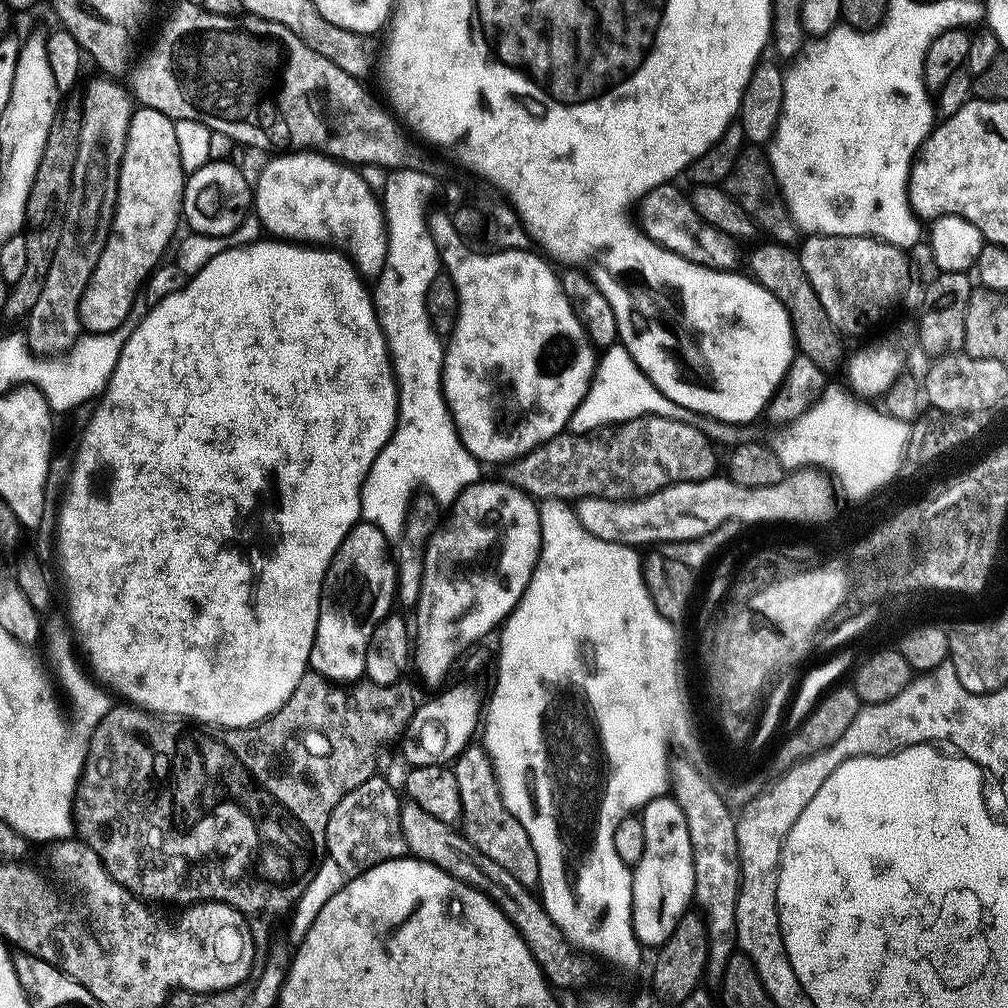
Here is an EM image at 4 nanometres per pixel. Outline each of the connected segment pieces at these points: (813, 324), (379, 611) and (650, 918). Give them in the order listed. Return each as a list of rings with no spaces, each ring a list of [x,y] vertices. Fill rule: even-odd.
[[[767,243],[762,248],[753,250],[751,275],[756,283],[770,290],[770,294],[776,296],[781,306],[788,311],[788,321],[792,323],[792,338],[799,355],[810,358],[814,366],[832,374],[844,356],[844,348],[840,345],[842,337],[830,318],[826,318],[826,310],[822,310],[818,294],[814,294],[814,286],[810,286],[810,278],[806,278],[806,270],[802,270],[799,255],[787,244]]]
[[[358,522],[346,534],[346,538],[342,538],[320,587],[318,626],[316,627],[316,637],[312,643],[312,653],[308,659],[311,671],[329,678],[339,678],[344,682],[359,681],[364,676],[366,646],[370,642],[374,626],[383,616],[393,611],[395,600],[396,565],[390,555],[390,543],[383,536],[382,530],[378,530],[378,526],[367,522]]]
[[[671,795],[654,798],[642,809],[646,830],[646,850],[631,869],[632,929],[636,941],[645,949],[659,949],[674,934],[678,922],[689,911],[694,897],[693,829],[682,806]],[[689,904],[689,908],[688,908]]]

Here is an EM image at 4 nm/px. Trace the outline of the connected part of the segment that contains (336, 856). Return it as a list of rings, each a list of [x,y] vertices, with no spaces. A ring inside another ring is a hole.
[[[383,775],[371,776],[362,786],[350,790],[338,806],[334,806],[334,814],[330,814],[330,822],[326,826],[326,842],[328,843],[327,859],[338,862],[338,870],[342,870],[345,878],[351,878],[378,866],[387,860],[403,860],[409,855],[406,846],[406,838],[402,834],[402,822],[400,821],[401,797],[396,797],[392,784],[383,780]]]

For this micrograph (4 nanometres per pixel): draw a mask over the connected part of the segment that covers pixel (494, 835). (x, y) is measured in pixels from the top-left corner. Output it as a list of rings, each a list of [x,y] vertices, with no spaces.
[[[473,742],[456,757],[451,770],[458,782],[458,792],[462,802],[464,837],[483,856],[490,858],[490,862],[498,862],[498,866],[502,866],[502,870],[506,870],[510,878],[514,878],[526,889],[535,889],[540,882],[540,871],[534,846],[530,846],[530,838],[522,822],[518,822],[518,818],[514,818],[514,814],[510,814],[510,810],[506,810],[502,802],[488,753],[479,743]]]

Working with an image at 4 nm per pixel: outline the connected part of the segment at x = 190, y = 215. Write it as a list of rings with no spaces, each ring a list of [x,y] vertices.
[[[213,158],[185,179],[182,220],[185,225],[189,224],[192,232],[229,236],[231,232],[241,231],[240,223],[250,216],[253,208],[253,185],[240,173],[239,166],[228,160]]]

